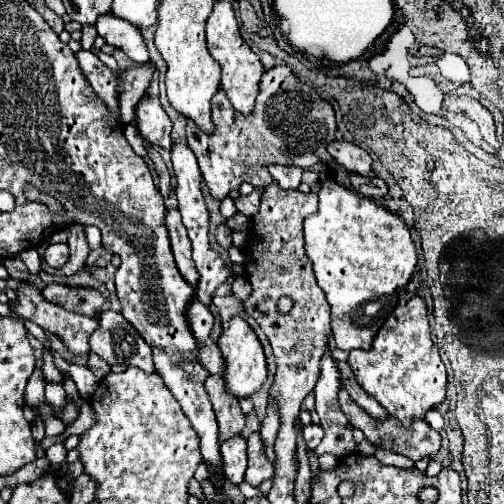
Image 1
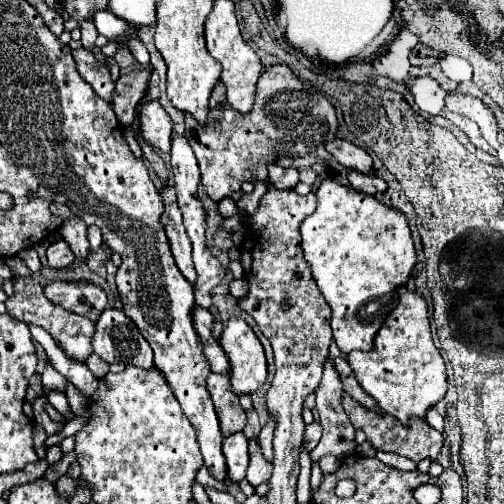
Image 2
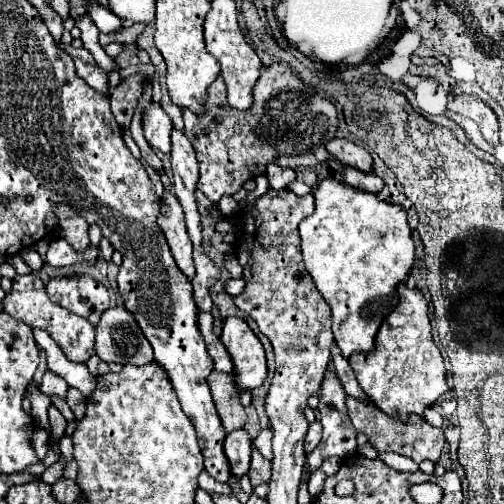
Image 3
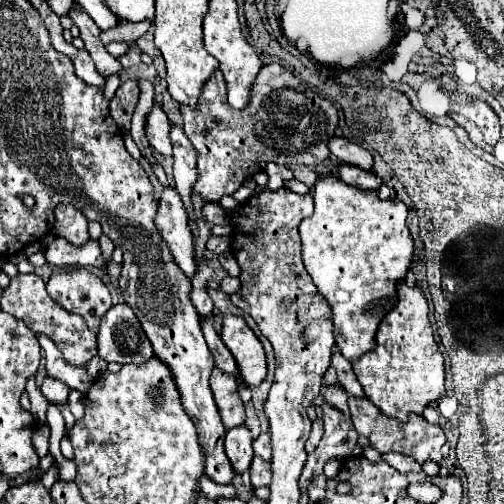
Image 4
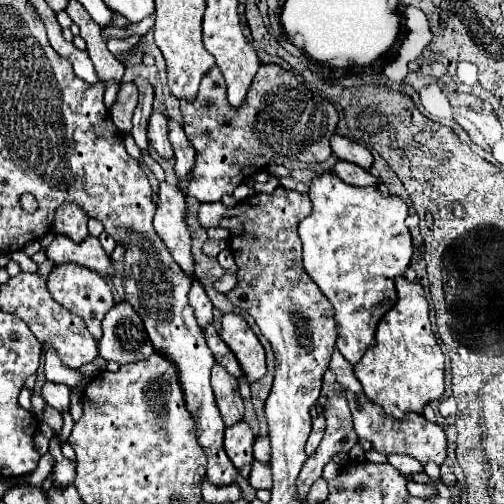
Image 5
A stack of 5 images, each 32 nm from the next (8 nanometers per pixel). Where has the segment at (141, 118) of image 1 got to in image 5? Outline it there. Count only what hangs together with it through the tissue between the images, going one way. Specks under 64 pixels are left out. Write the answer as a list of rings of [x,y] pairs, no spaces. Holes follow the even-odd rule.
[[[154,112],[154,114],[150,116],[148,140],[150,140],[152,148],[154,148],[164,160],[172,160],[172,158],[174,158],[174,152],[172,152],[172,146],[170,146],[170,142],[168,142],[166,122],[168,122],[166,116],[162,116],[160,112]]]

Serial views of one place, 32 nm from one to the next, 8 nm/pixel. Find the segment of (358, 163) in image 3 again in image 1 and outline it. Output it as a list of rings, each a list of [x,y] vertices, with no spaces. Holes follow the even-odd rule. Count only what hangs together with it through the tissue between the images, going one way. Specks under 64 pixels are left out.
[[[334,140],[334,142],[328,144],[328,152],[348,172],[356,172],[356,174],[362,174],[362,176],[372,174],[372,158],[366,150],[354,146],[346,140]]]

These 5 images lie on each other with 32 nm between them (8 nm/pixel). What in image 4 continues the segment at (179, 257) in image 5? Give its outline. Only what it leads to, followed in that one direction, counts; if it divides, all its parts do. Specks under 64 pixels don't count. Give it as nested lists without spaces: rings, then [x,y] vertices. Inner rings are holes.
[[[164,186],[154,224],[164,242],[168,244],[174,262],[188,278],[192,278],[196,274],[192,232],[188,228],[188,212],[184,208],[182,196],[174,186]]]

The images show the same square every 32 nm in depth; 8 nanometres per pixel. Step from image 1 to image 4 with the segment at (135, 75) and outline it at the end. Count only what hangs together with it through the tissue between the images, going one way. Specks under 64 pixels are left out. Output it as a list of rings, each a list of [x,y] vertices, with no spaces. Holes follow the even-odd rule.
[[[128,80],[128,82],[122,82],[114,100],[110,102],[110,114],[114,118],[114,122],[118,124],[118,128],[122,132],[128,132],[130,130],[130,120],[132,120],[132,112],[138,104],[138,84],[136,80]]]

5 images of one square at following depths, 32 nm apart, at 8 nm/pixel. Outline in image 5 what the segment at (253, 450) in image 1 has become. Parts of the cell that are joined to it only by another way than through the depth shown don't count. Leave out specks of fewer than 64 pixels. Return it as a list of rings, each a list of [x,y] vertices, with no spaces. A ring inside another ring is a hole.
[[[254,462],[252,470],[250,470],[250,484],[254,488],[266,488],[266,490],[270,490],[272,488],[272,472],[270,472],[270,468],[266,464]]]

